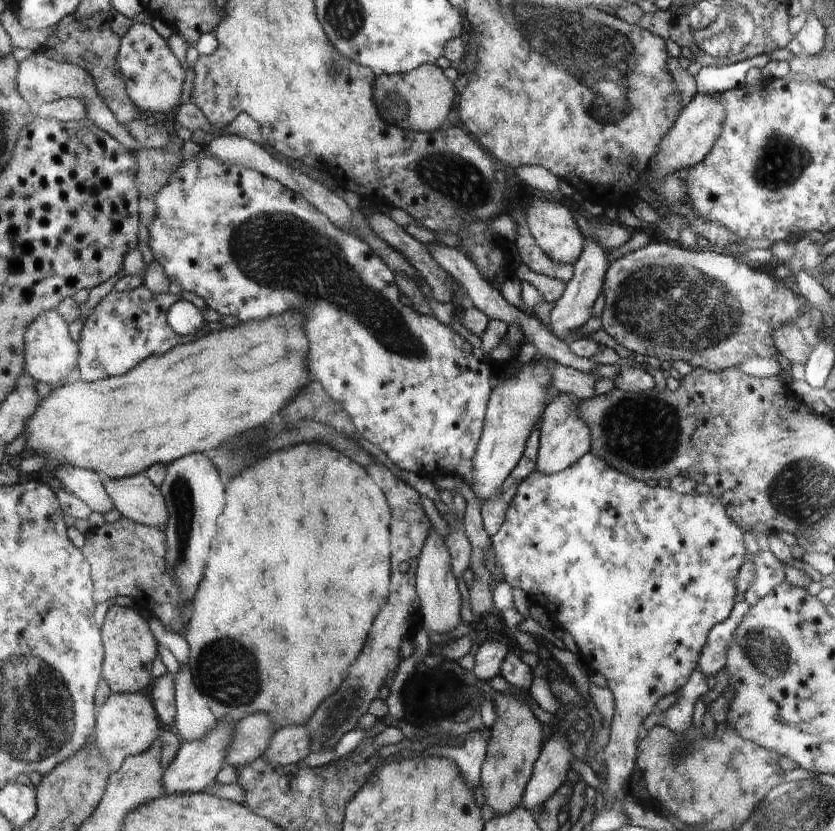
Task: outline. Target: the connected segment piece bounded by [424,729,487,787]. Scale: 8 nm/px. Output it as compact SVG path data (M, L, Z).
M471 729L463 746L433 745L424 754L435 755L453 760L460 768L461 775L470 787L478 786L481 778L481 766L487 751L487 741L480 730Z

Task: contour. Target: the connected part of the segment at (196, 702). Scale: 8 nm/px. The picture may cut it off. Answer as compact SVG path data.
M190 664L177 674L177 703L179 713L175 729L183 740L204 738L220 722L209 705L209 698L198 688Z

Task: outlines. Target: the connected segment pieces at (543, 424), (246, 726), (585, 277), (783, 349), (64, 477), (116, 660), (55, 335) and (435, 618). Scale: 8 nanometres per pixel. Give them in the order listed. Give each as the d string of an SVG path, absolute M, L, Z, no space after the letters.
M559 393L548 401L540 418L540 438L535 470L547 475L572 467L582 455L592 450L592 430L579 412L580 400L568 393Z
M249 714L236 724L235 741L228 764L237 770L260 759L264 750L269 747L275 724L268 714Z
M587 240L582 256L573 264L573 275L565 286L562 296L555 302L554 308L550 311L550 330L566 343L572 342L570 334L572 330L578 330L590 320L593 316L592 307L594 300L600 296L602 280L605 280L604 274L608 272L608 258L604 252L598 252L596 244Z
M790 322L783 324L775 333L775 343L780 356L793 364L806 364L808 362L810 345L806 343L802 330Z
M60 468L56 474L68 490L85 500L94 511L103 515L116 511L113 496L110 496L98 472L86 468Z
M111 604L103 624L103 636L107 652L104 675L113 692L150 691L155 678L152 668L154 668L157 658L160 657L160 652L158 652L159 640L152 632L146 616L142 616L136 609Z
M57 309L45 312L36 319L27 332L27 372L38 383L46 383L53 387L61 386L73 380L76 368L80 364L81 348L72 340L69 321Z
M435 533L429 536L428 542L422 547L420 560L417 564L417 584L418 596L421 597L422 620L425 620L423 628L428 634L438 632L446 634L460 624L460 608L462 599L458 594L456 578L451 567L451 556L445 543L445 537Z

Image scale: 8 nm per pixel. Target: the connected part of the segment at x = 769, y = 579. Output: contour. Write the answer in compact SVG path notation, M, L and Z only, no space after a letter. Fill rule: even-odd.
M757 551L752 555L752 562L755 564L755 579L744 593L744 600L750 607L785 580L784 563L772 551Z

